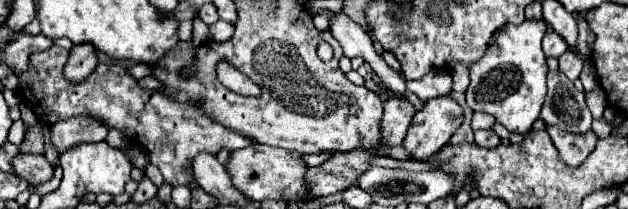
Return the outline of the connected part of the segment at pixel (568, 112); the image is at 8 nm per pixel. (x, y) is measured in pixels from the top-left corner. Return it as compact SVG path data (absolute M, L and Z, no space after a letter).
M549 72L541 120L563 132L585 134L591 130L593 116L585 104L585 96L575 90L573 82L561 72Z

